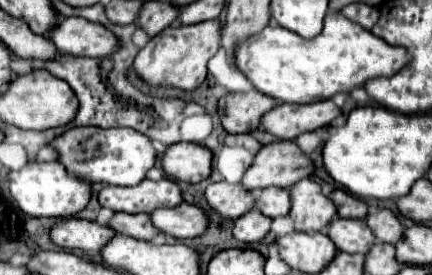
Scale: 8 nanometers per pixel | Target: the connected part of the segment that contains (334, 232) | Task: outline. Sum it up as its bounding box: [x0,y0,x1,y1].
[326,217,376,253]

